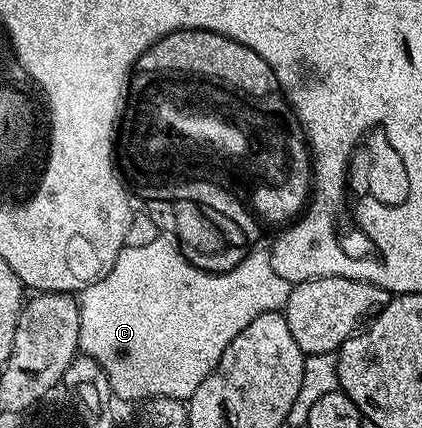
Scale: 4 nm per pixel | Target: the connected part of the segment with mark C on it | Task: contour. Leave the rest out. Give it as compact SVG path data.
M161 233L152 243L133 245L132 247L123 246L117 261L113 261L113 269L109 269L109 273L102 275L93 285L78 292L79 349L82 354L98 361L101 369L108 375L109 385L116 400L136 399L136 401L142 401L157 397L173 397L187 401L197 389L197 385L201 385L201 381L205 381L205 377L209 377L209 373L215 368L217 361L221 361L221 353L225 353L229 341L233 341L233 337L237 337L241 333L241 329L245 329L245 325L249 325L249 321L257 321L257 317L261 317L261 313L284 310L285 301L289 297L292 286L289 281L285 281L285 277L278 275L277 269L273 269L271 248L266 242L259 243L256 247L252 246L248 250L247 256L241 261L241 265L237 265L232 271L216 273L202 271L200 267L192 265L181 253L179 242L175 240L175 236L170 233Z

